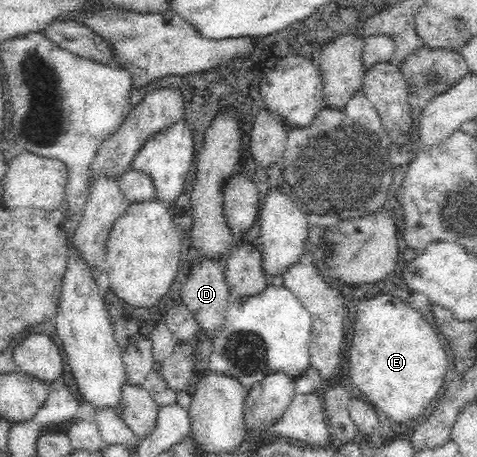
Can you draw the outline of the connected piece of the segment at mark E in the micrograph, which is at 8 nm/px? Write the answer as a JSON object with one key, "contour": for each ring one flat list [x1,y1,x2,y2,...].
{"contour":[[389,291,371,300,361,299,358,305,349,352,349,380,392,422,419,420,443,387,447,355,434,327,430,317,409,306,406,296,399,300]]}

